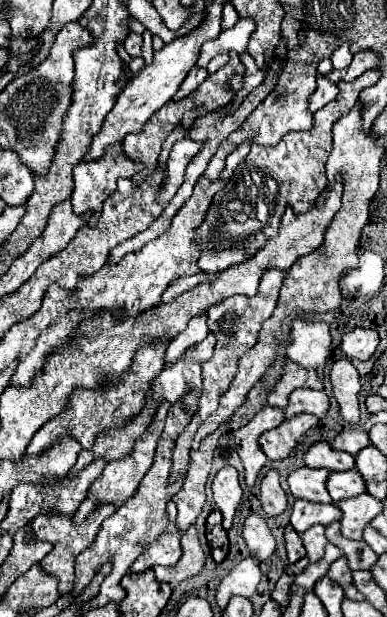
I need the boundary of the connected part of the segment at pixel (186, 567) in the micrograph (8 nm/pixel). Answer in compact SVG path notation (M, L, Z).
M190 526L190 528L182 534L180 542L182 542L182 556L180 556L180 560L178 560L172 568L154 566L156 578L158 578L160 582L168 582L172 588L174 588L176 584L180 584L182 580L196 576L196 574L202 570L204 562L206 562L206 556L204 556L204 552L202 552L202 548L200 548L200 542L198 542L196 528L194 528L194 526Z

